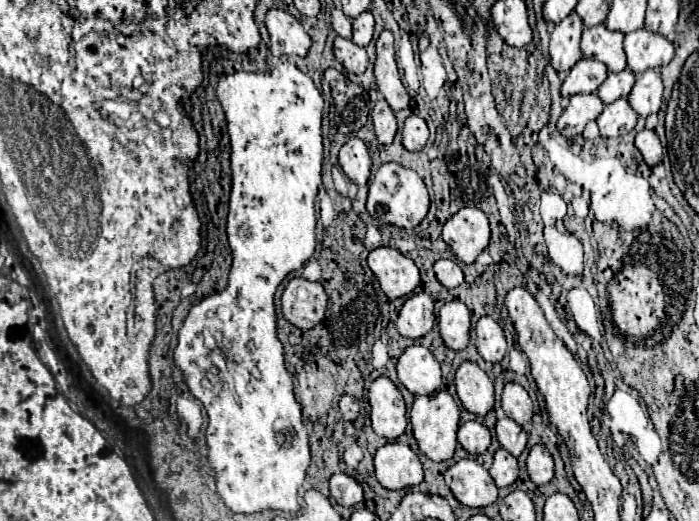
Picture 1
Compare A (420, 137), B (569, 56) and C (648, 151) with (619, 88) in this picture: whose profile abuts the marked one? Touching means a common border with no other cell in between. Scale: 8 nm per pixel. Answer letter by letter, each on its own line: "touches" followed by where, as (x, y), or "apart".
A: apart
B: apart
C: apart

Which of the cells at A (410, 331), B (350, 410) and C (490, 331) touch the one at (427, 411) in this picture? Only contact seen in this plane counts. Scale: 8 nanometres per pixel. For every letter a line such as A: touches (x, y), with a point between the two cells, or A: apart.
A: apart
B: apart
C: apart

